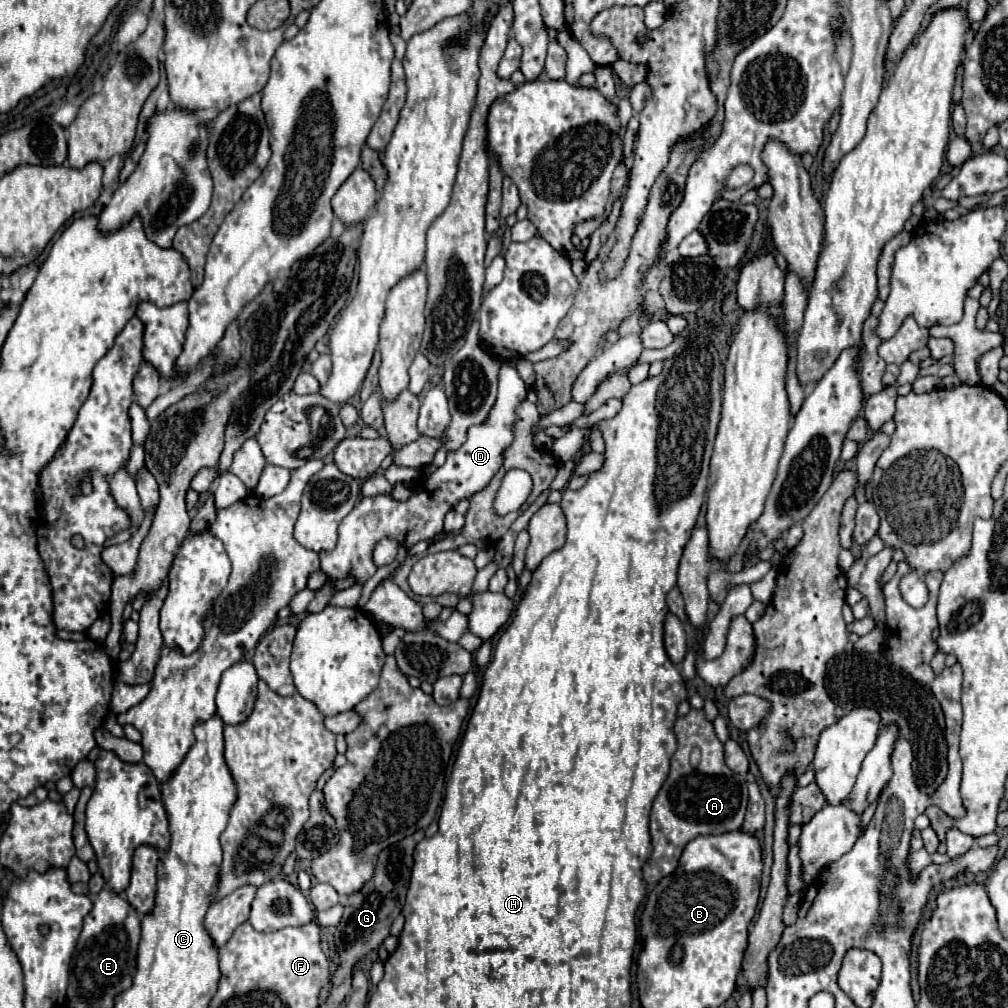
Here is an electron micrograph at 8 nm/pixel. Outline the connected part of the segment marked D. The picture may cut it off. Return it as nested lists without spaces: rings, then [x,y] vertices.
[[[515,368],[499,370],[499,394],[497,400],[483,424],[471,426],[467,430],[467,440],[453,452],[447,454],[447,460],[437,472],[423,480],[421,490],[413,492],[409,500],[399,502],[393,496],[371,496],[361,498],[349,516],[339,524],[339,542],[333,550],[321,552],[321,572],[327,576],[327,582],[315,592],[315,598],[309,602],[307,612],[323,610],[329,600],[337,594],[333,580],[343,580],[353,576],[357,584],[365,584],[373,574],[373,550],[381,538],[391,538],[403,548],[411,548],[419,540],[433,538],[443,530],[443,518],[455,504],[463,498],[471,498],[475,492],[481,492],[497,470],[503,466],[503,454],[513,442],[513,426],[517,422],[517,406],[527,398],[527,386],[517,374]]]

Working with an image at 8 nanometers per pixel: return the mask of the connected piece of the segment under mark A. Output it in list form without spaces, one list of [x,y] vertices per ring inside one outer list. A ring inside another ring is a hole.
[[[689,710],[687,716],[677,718],[673,732],[677,738],[677,750],[671,756],[669,776],[663,782],[651,808],[649,832],[653,854],[643,866],[643,880],[647,884],[655,884],[663,876],[669,876],[677,868],[685,844],[697,836],[739,830],[743,826],[747,808],[747,782],[741,774],[733,774],[733,770],[725,766],[723,744],[717,740],[713,724],[705,718],[703,710]],[[695,746],[701,750],[701,764],[697,770],[689,766],[689,754]]]

